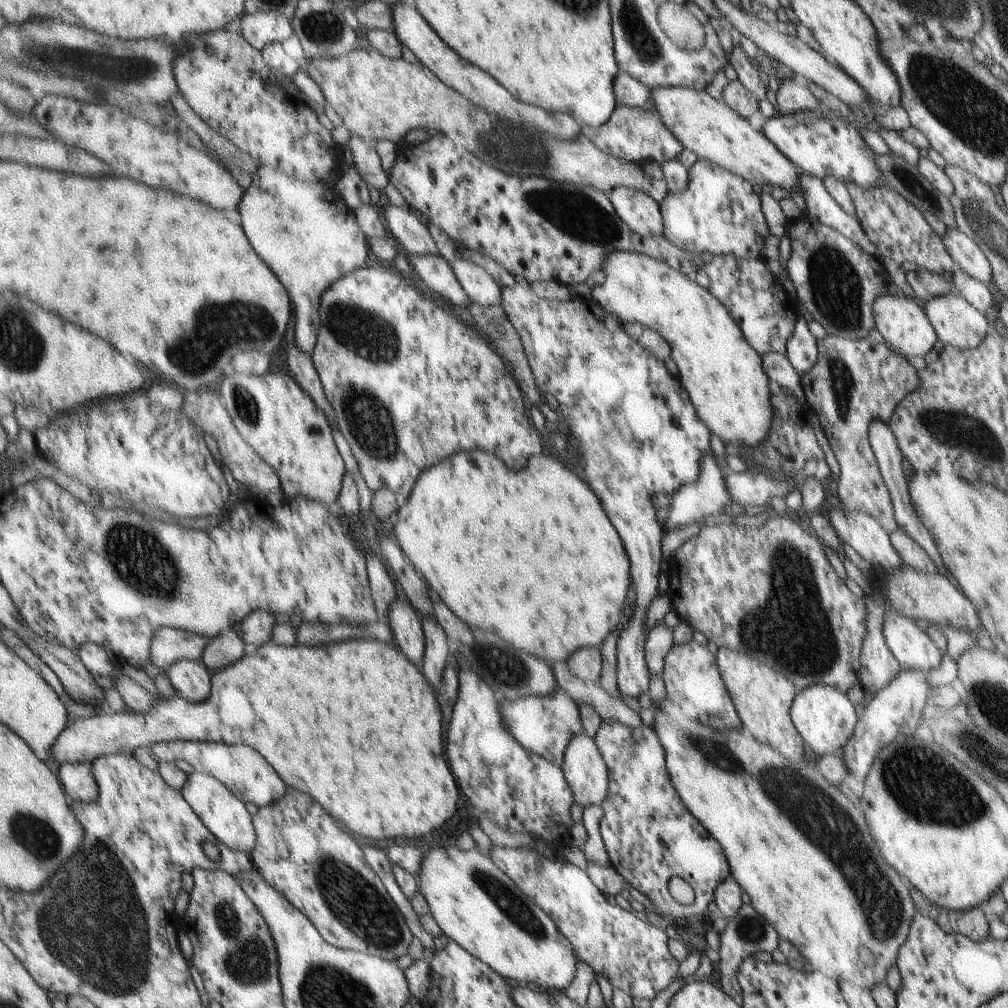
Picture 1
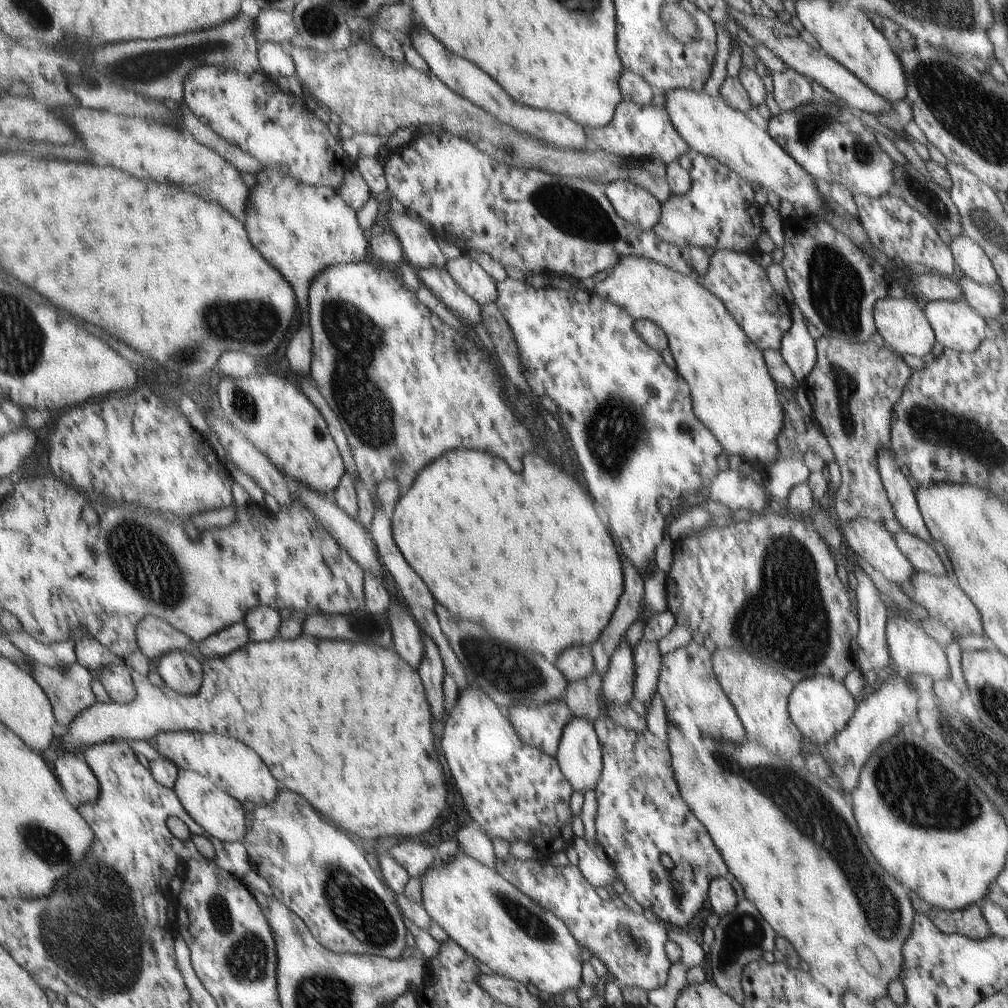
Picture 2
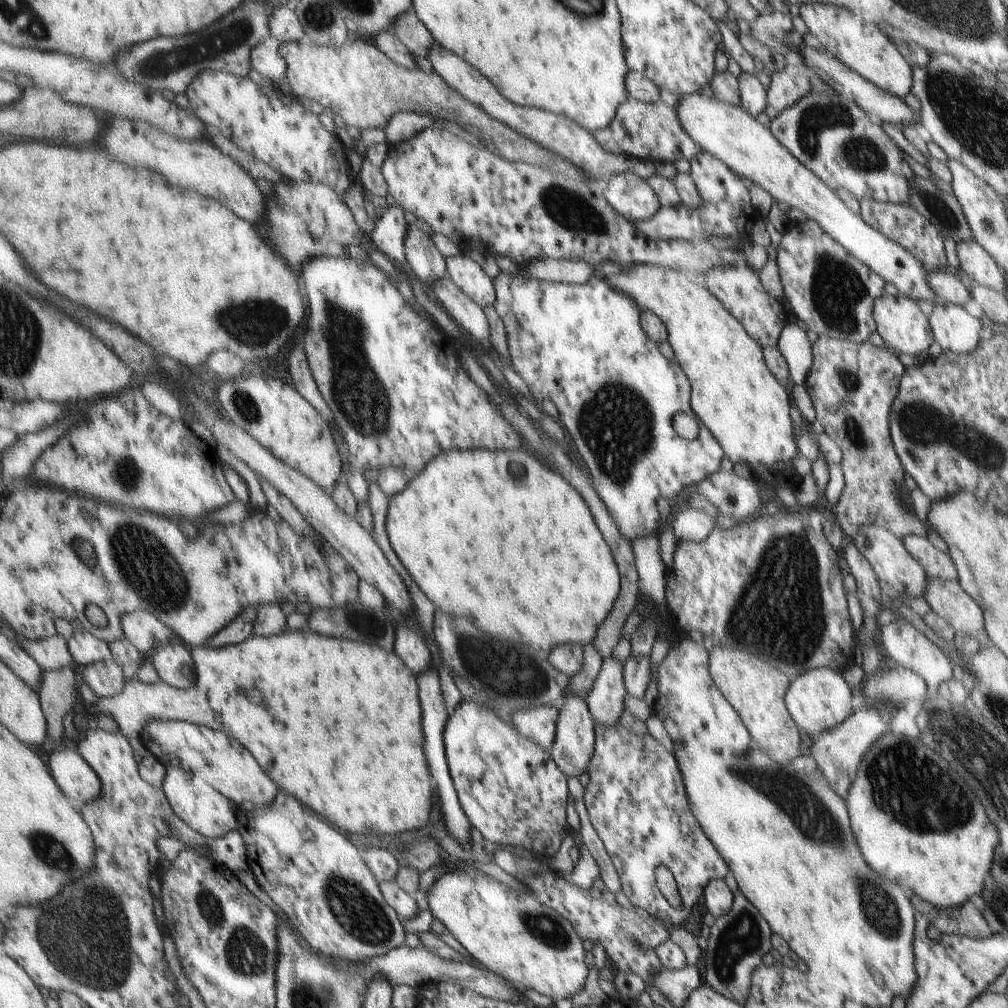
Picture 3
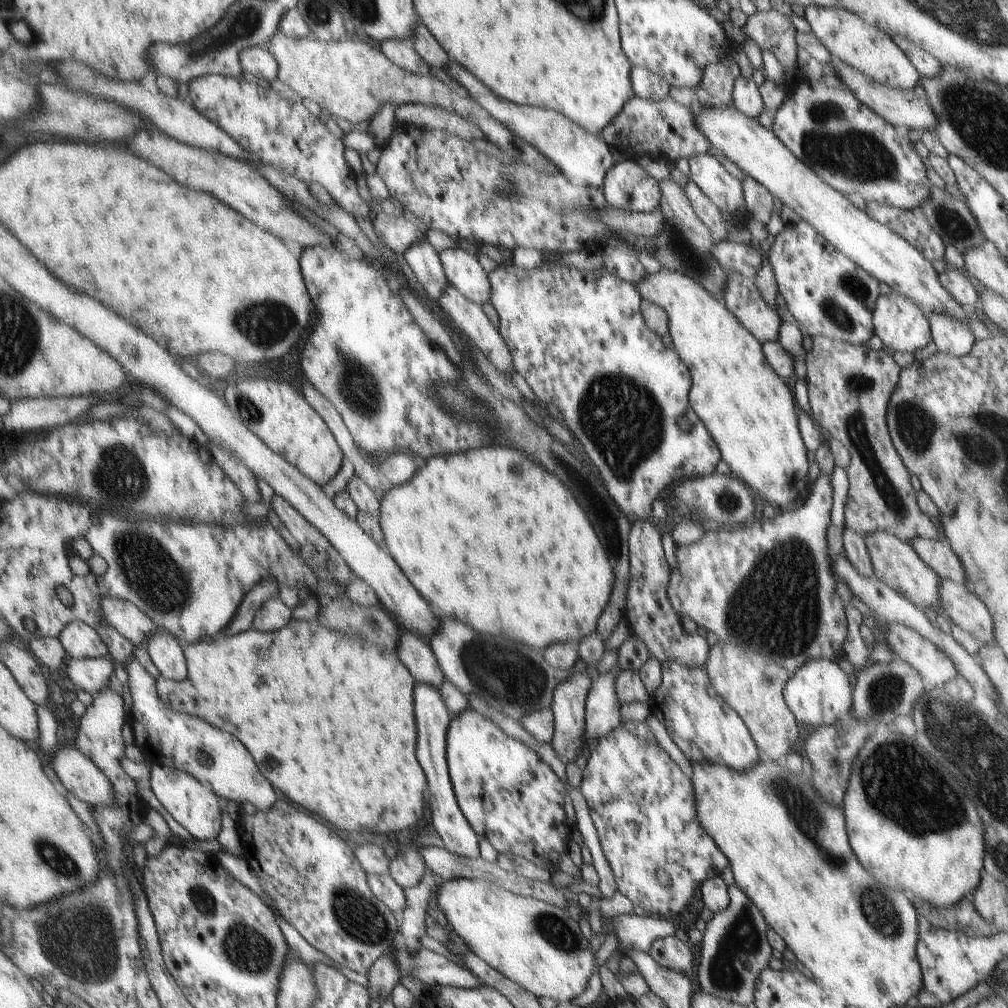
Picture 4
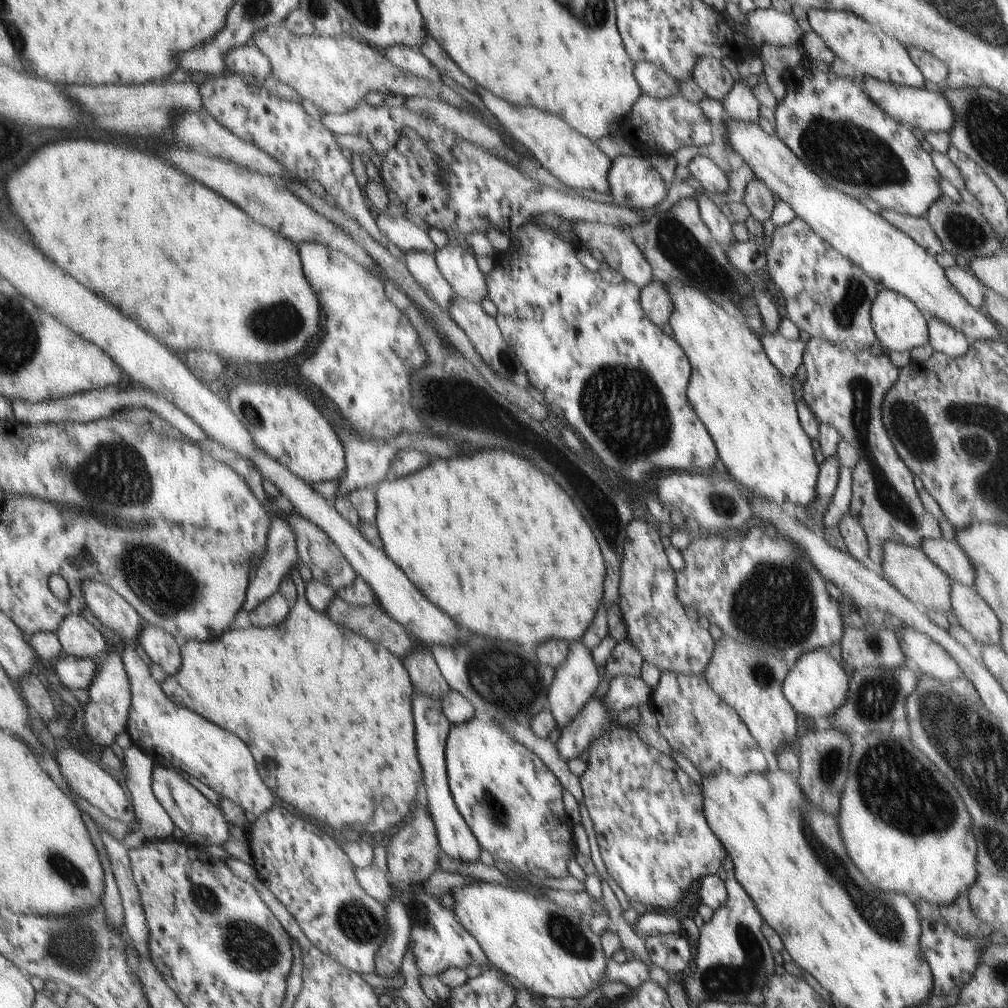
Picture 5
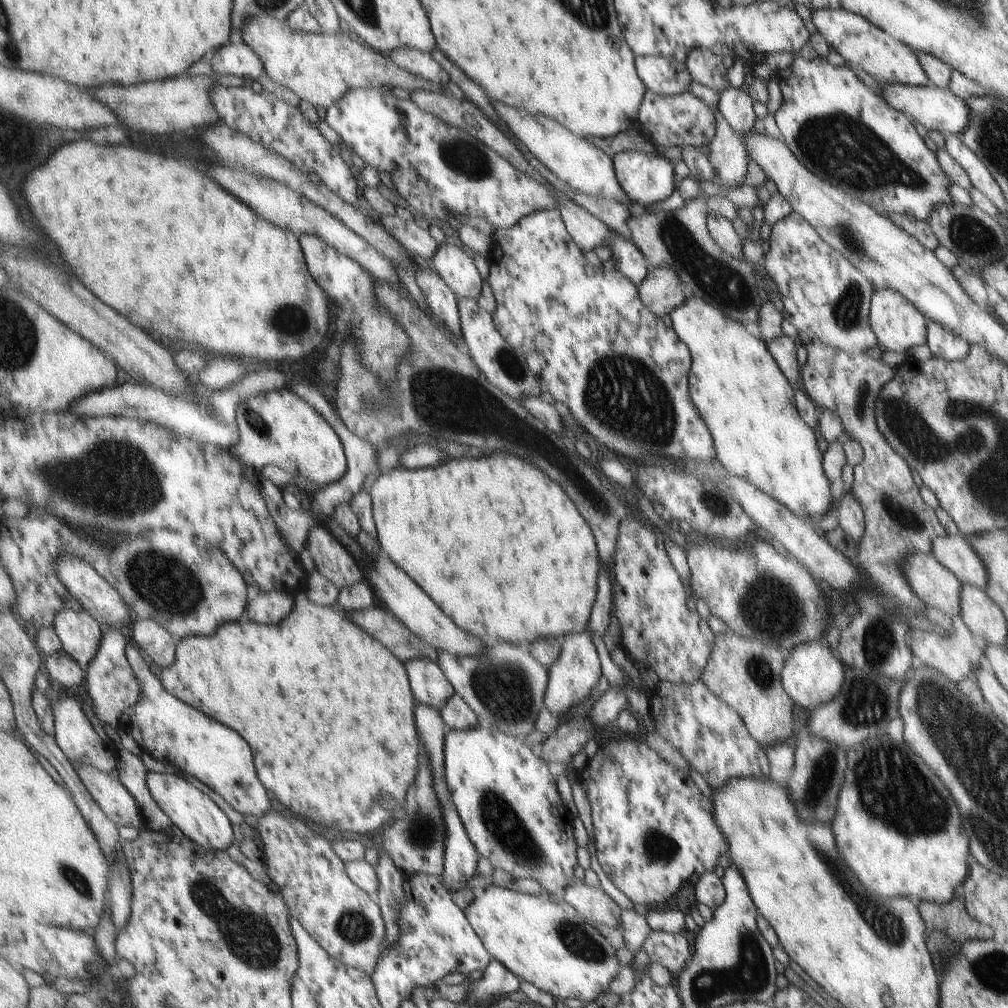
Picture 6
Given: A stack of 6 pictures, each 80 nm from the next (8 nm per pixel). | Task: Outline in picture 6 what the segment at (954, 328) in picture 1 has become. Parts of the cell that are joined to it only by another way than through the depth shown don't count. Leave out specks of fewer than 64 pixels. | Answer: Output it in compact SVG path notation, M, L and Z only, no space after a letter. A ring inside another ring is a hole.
M935 321L928 323L929 336L928 348L933 357L941 357L946 361L961 360L967 352L967 341L956 333L937 324Z

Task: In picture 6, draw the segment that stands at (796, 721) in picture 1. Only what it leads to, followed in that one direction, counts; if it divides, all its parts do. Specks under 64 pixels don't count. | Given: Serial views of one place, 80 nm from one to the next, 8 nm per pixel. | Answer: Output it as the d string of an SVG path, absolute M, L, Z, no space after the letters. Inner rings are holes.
M819 641L798 644L793 647L789 655L785 655L780 672L780 681L785 694L791 698L793 704L801 706L803 710L813 710L829 703L841 691L843 668L839 660Z

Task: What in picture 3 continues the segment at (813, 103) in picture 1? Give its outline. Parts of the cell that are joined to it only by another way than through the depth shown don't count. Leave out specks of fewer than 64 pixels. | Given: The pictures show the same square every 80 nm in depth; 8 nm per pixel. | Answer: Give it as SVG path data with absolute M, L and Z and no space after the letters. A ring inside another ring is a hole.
M803 65L769 73L770 84L766 91L766 102L777 112L794 105L802 96L810 92L809 70Z

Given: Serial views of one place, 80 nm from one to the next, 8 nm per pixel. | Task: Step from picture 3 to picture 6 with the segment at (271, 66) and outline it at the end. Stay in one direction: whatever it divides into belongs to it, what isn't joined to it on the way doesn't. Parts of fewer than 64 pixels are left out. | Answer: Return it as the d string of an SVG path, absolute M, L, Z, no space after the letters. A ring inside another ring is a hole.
M244 41L222 46L213 56L211 66L221 76L238 76L254 81L266 72L264 60Z

